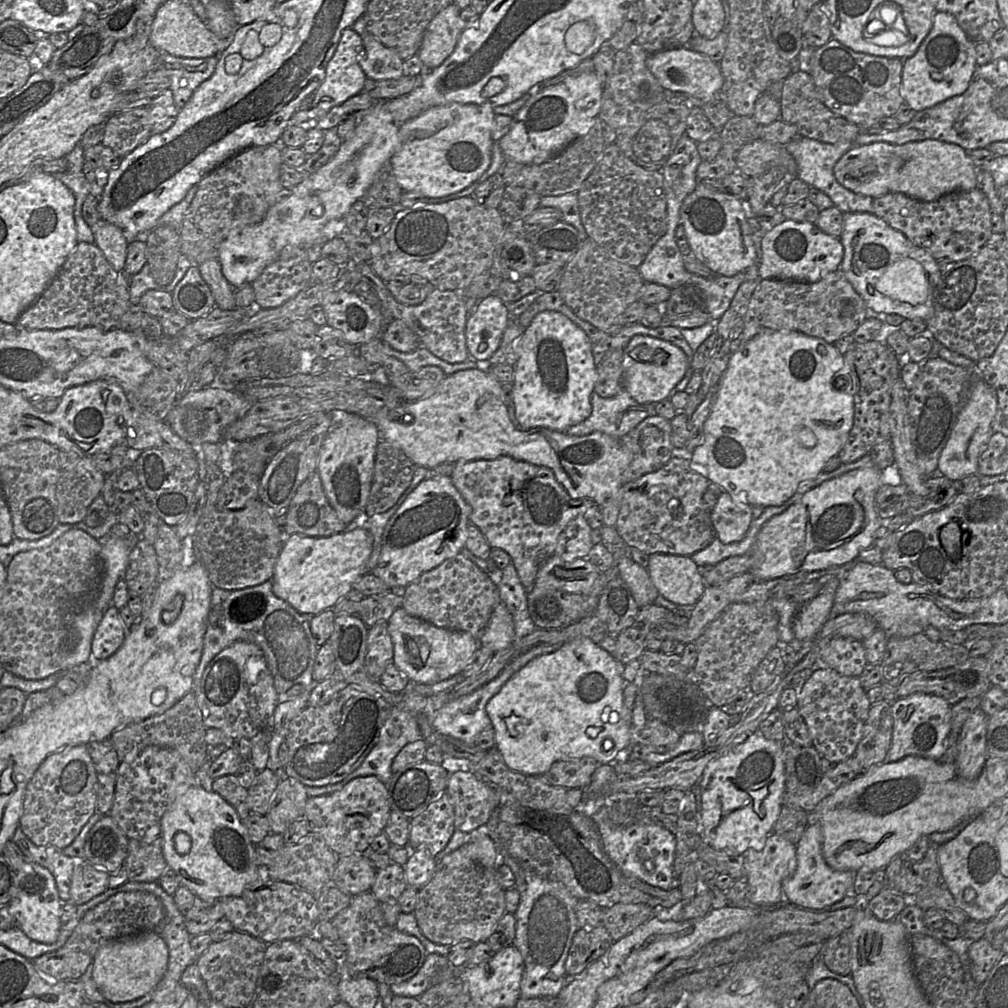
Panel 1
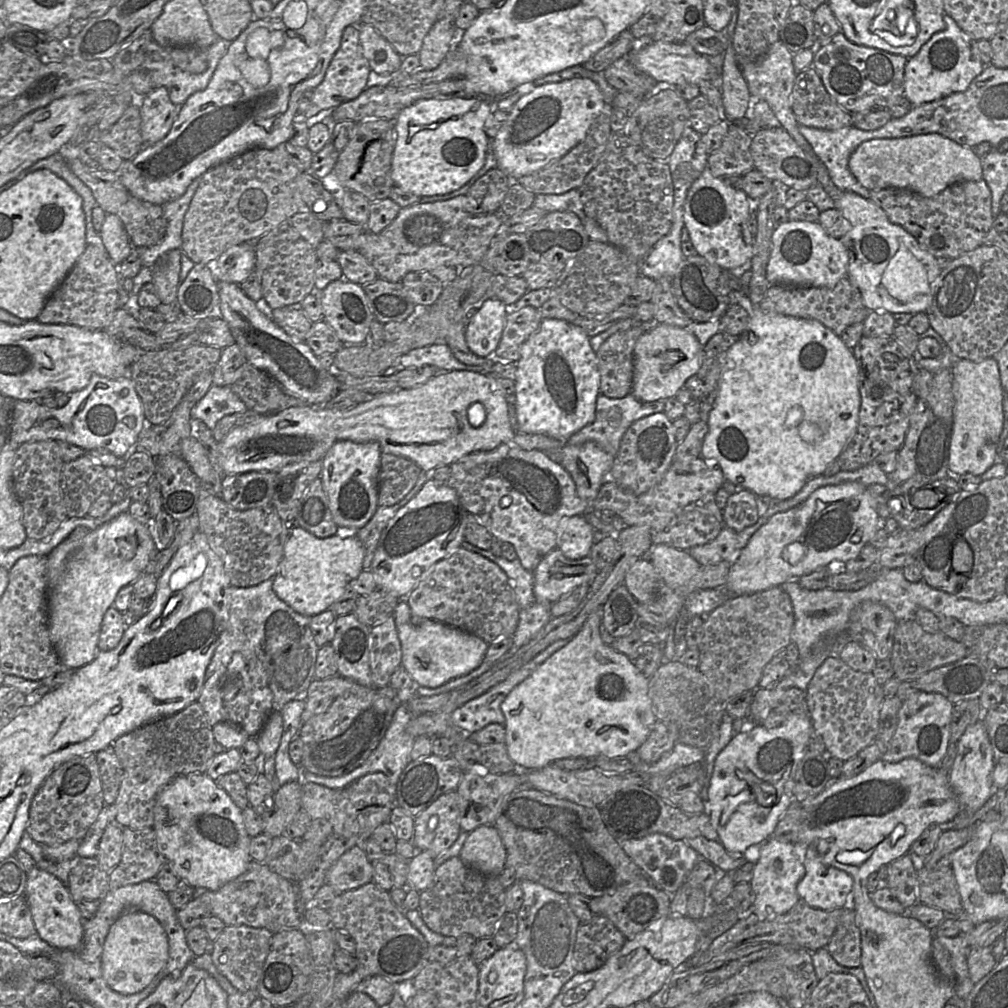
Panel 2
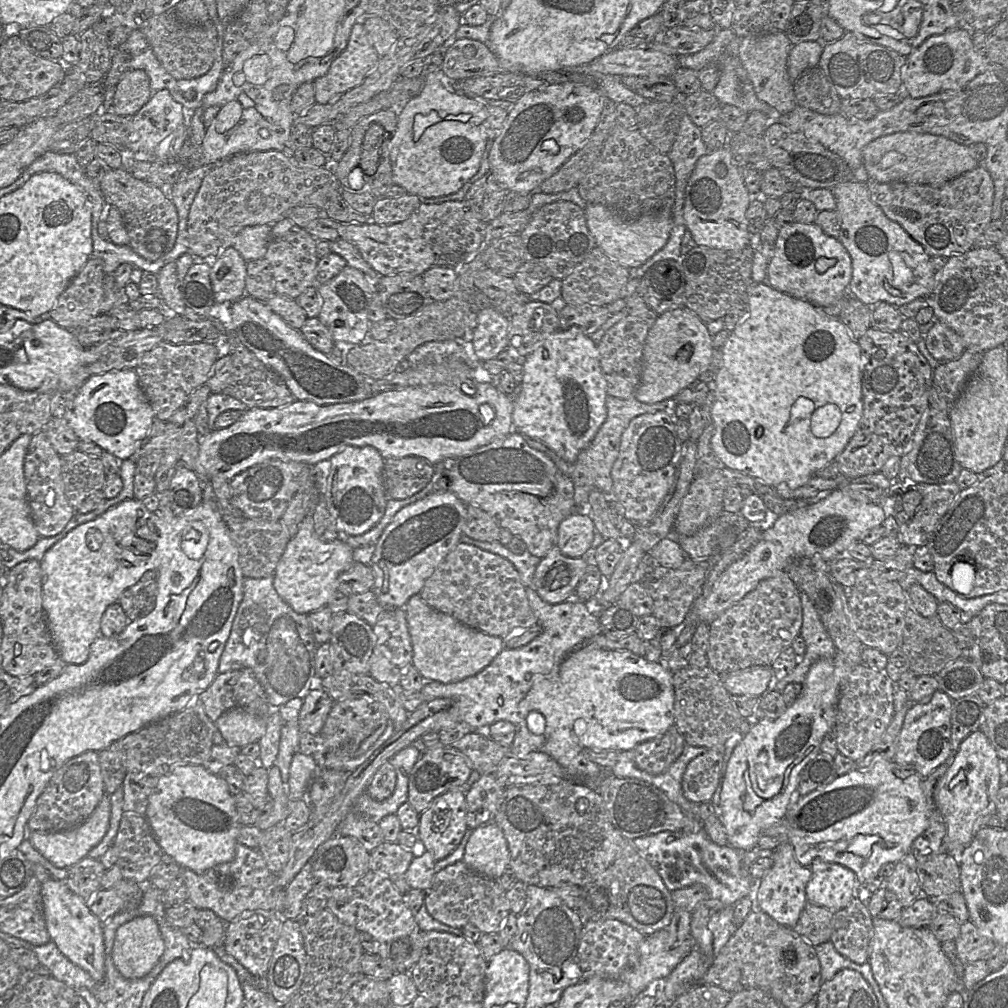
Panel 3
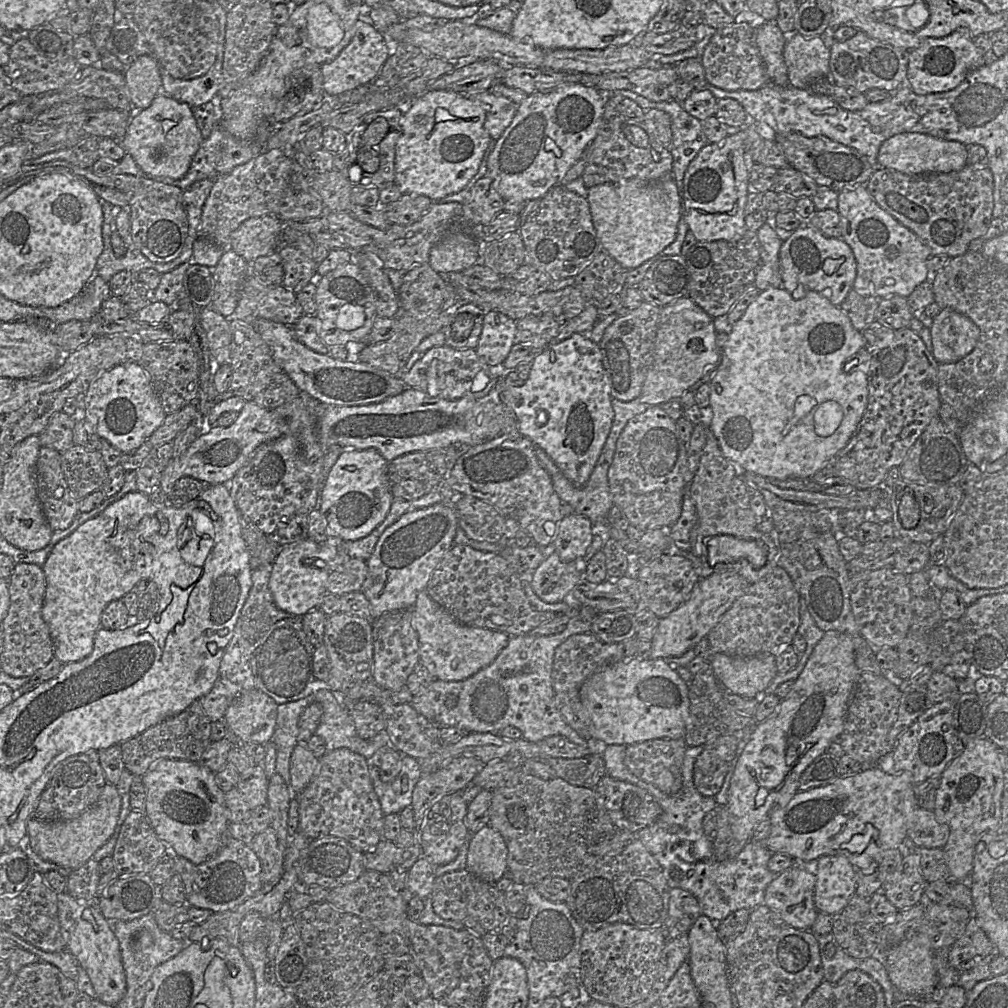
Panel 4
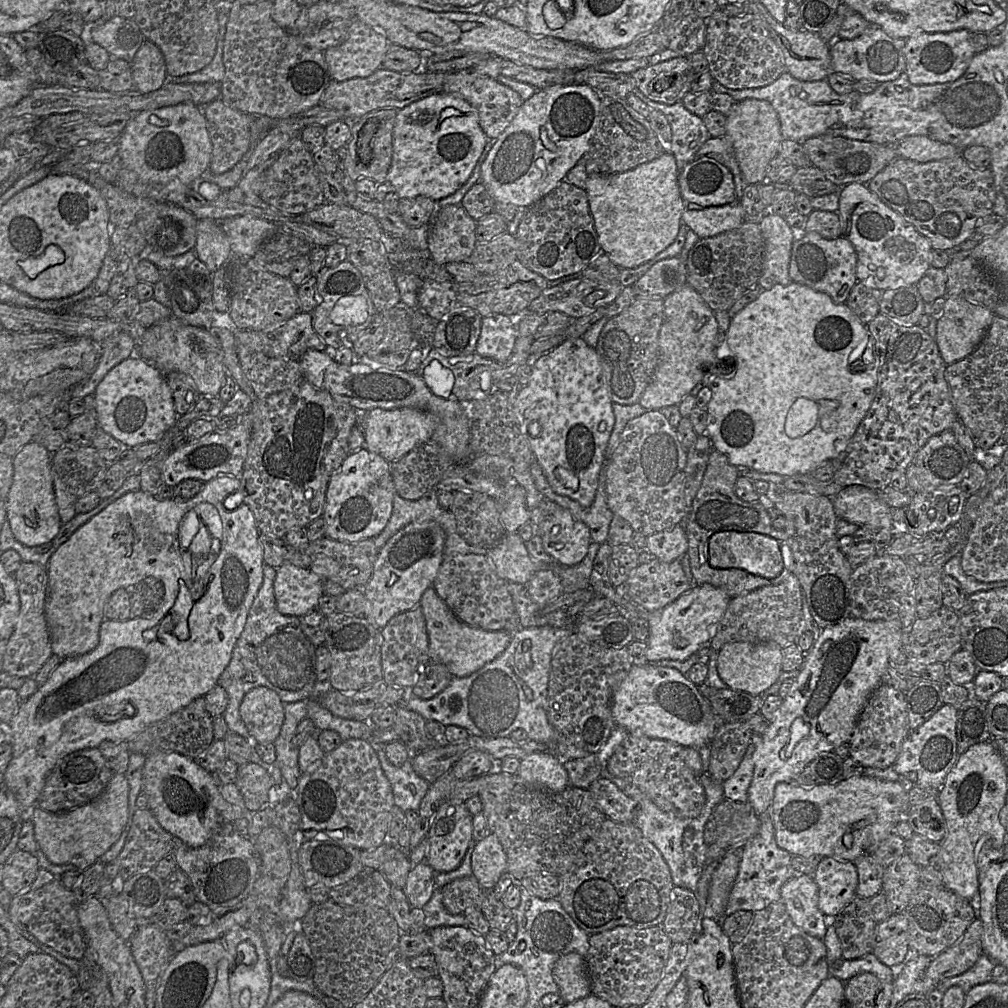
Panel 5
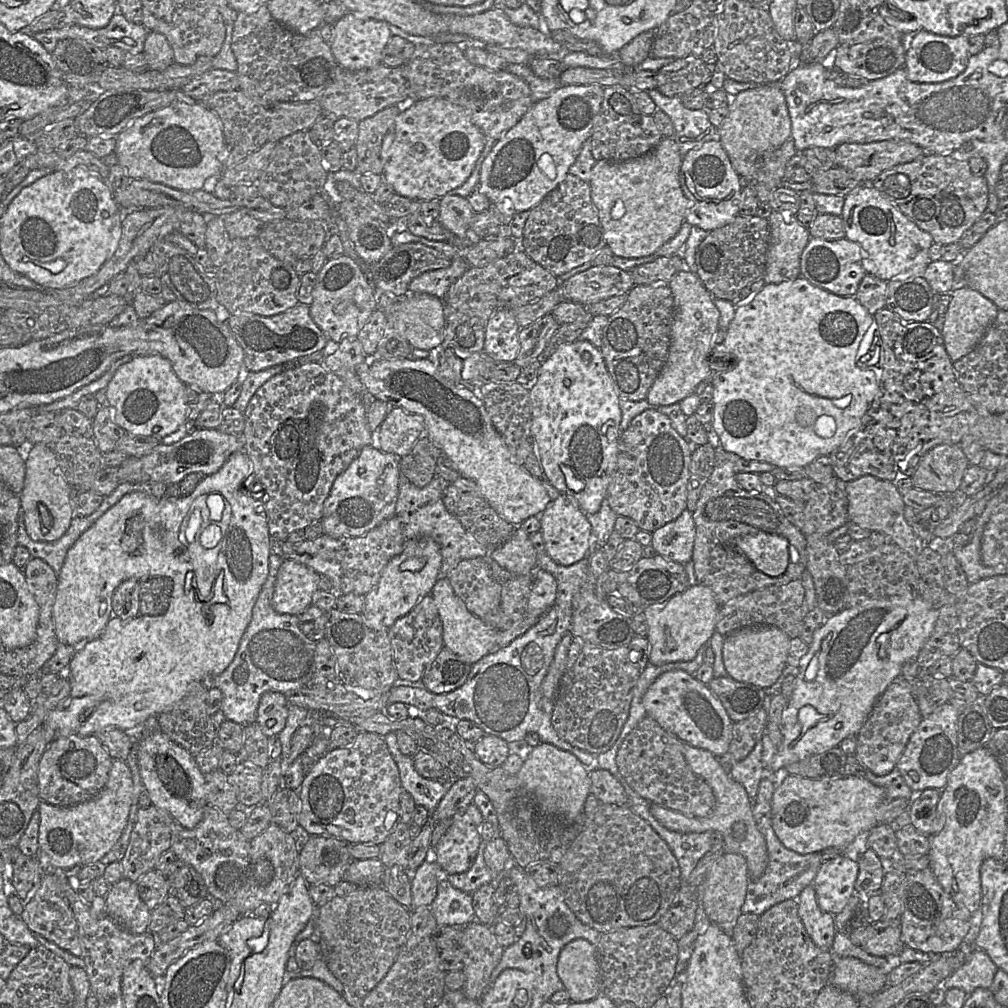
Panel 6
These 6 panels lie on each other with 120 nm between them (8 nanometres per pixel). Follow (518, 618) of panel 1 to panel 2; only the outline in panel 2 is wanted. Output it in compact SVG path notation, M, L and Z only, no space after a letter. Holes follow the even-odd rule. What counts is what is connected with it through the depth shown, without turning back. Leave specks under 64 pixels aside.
M463 541L461 547L495 562L507 574L509 584L515 593L517 603L521 609L537 602L534 594L533 572L526 570L518 558L509 561L501 556L496 557L490 550L478 548L467 541Z

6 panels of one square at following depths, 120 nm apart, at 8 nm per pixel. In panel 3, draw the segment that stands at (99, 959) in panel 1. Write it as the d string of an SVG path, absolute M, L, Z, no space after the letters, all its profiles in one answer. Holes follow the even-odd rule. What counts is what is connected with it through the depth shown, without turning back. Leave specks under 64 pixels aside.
M144 915L117 928L111 957L123 977L137 979L151 971L163 952L164 940L156 920Z

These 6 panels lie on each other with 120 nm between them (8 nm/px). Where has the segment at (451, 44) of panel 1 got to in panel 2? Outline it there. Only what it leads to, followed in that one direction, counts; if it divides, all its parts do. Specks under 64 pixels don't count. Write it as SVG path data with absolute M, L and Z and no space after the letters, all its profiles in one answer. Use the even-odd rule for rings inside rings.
M440 17L429 30L418 53L420 70L433 70L444 60L454 46L453 21Z

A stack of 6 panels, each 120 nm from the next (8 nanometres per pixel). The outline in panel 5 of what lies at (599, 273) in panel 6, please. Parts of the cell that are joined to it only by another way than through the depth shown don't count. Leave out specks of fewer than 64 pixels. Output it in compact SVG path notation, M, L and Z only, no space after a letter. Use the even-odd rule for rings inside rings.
M580 277L543 290L530 303L528 310L533 313L559 311L576 319L593 313L599 307L607 307L623 288L619 280L599 281Z

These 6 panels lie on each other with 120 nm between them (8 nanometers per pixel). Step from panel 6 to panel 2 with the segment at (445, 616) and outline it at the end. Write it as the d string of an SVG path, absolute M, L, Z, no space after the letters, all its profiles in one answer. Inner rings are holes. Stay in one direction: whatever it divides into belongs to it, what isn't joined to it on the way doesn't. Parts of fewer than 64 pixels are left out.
M400 599L393 613L402 649L403 667L417 686L428 688L439 687L457 677L464 676L479 667L485 657L489 644L482 638L465 630L450 626L440 621L427 619L415 625L411 622L412 613L405 599Z

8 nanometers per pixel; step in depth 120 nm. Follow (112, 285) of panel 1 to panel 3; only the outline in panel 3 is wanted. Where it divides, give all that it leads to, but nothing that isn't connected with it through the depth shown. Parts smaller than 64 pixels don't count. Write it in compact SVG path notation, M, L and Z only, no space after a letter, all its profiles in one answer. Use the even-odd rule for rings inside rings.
M91 257L59 295L49 317L59 326L74 330L101 313L104 298L103 261Z

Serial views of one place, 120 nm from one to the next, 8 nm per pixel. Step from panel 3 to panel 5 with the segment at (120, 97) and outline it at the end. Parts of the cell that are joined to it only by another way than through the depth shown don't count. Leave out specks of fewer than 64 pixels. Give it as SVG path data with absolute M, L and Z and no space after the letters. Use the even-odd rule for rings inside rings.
M146 40L137 51L132 67L134 88L140 93L151 93L169 81L164 55L160 48Z

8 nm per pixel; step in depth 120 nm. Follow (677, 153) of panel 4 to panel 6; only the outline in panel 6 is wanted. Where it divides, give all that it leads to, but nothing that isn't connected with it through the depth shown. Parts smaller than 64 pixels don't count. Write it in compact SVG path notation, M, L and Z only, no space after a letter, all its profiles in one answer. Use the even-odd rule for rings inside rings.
M657 89L647 90L647 92L657 108L670 117L674 126L672 138L678 145L681 156L704 142L718 139L718 128L709 121L705 109L686 108L681 96L667 97Z

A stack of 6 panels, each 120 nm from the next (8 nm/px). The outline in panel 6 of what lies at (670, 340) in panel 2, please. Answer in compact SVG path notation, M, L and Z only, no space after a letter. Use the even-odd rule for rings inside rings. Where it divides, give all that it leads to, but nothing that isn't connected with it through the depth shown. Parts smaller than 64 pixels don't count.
M689 270L676 273L668 284L673 294L675 311L668 357L646 397L653 408L679 403L694 393L699 383L710 377L713 365L717 368L713 350L720 313L714 298L697 274Z

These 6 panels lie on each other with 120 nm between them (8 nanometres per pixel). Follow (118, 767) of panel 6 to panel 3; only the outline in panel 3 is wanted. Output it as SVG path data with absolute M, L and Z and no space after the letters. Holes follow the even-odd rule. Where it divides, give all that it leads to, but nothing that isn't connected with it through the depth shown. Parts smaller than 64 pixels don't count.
M105 793L93 813L79 826L66 831L50 833L29 830L26 838L54 866L68 869L82 858L88 857L88 852L103 839L109 828L110 816L110 797Z

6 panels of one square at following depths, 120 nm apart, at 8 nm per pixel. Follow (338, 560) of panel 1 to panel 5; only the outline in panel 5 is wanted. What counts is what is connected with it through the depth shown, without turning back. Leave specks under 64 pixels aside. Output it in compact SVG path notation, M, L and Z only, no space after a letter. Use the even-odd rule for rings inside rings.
M283 563L276 568L273 582L277 610L283 615L297 617L317 610L323 594L323 580L309 569Z

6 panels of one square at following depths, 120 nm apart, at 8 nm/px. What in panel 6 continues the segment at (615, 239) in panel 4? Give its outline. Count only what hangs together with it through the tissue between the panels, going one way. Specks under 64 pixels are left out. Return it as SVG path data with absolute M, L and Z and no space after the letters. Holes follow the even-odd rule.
M663 137L654 149L639 157L622 162L600 160L595 163L589 182L591 199L597 210L606 246L615 256L623 258L649 256L678 233L685 221L687 210L687 198L680 184L682 158L673 138Z

